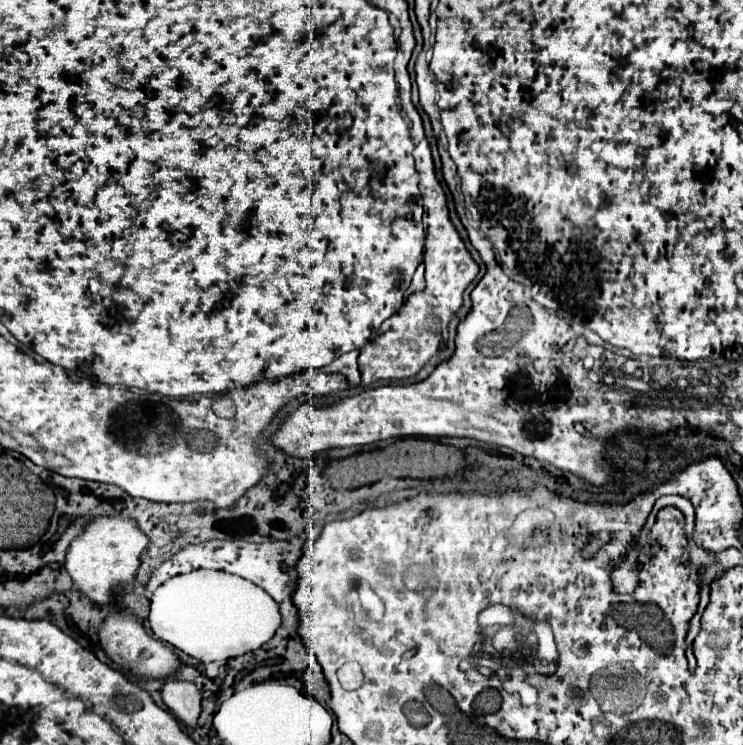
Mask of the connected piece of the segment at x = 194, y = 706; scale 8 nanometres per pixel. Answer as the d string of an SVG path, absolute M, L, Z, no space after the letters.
M167 680L163 686L163 702L187 726L195 728L201 714L201 692L191 682Z

